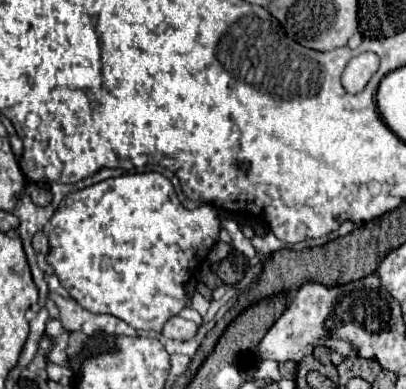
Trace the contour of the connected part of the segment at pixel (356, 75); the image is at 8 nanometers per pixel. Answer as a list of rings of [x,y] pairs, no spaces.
[[[362,53],[354,61],[346,65],[346,71],[342,73],[342,85],[348,93],[360,93],[370,77],[378,71],[378,55],[374,53]]]

